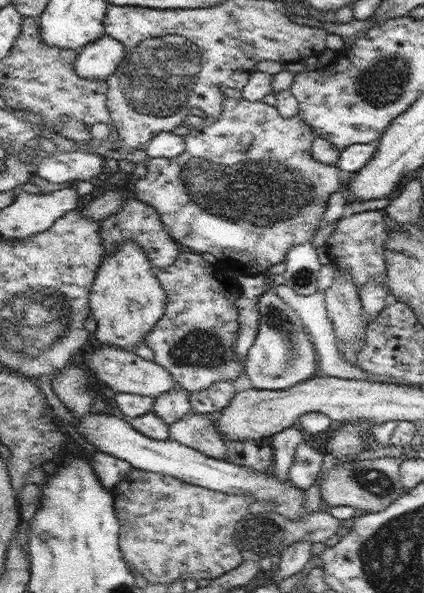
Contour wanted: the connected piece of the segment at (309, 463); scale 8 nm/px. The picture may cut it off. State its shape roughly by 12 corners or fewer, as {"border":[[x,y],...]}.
{"border":[[297,446],[290,481],[306,490],[318,479],[324,454]]}

